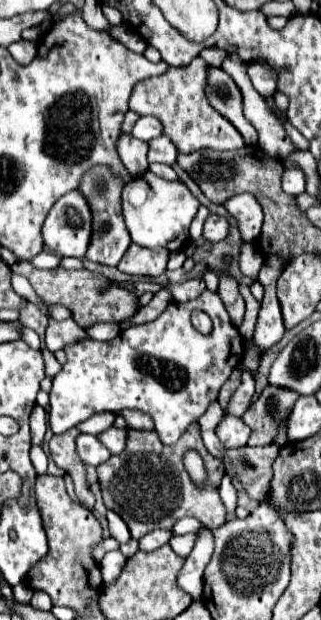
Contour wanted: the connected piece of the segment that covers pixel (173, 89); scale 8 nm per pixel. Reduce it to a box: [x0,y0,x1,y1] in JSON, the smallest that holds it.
[129,56,245,154]

